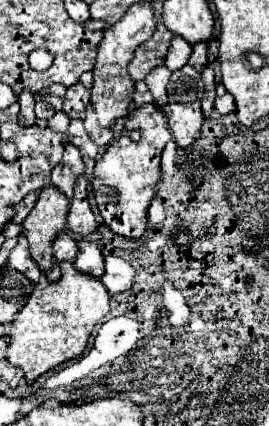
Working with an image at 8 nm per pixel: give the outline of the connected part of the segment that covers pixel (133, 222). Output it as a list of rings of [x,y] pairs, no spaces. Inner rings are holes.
[[[144,103],[130,111],[130,115],[124,119],[124,129],[110,141],[102,157],[96,161],[92,191],[104,223],[118,235],[136,239],[144,233],[146,211],[156,195],[154,185],[160,179],[160,153],[170,139],[172,135],[166,111],[156,103]],[[132,131],[140,133],[140,141],[130,139]]]

